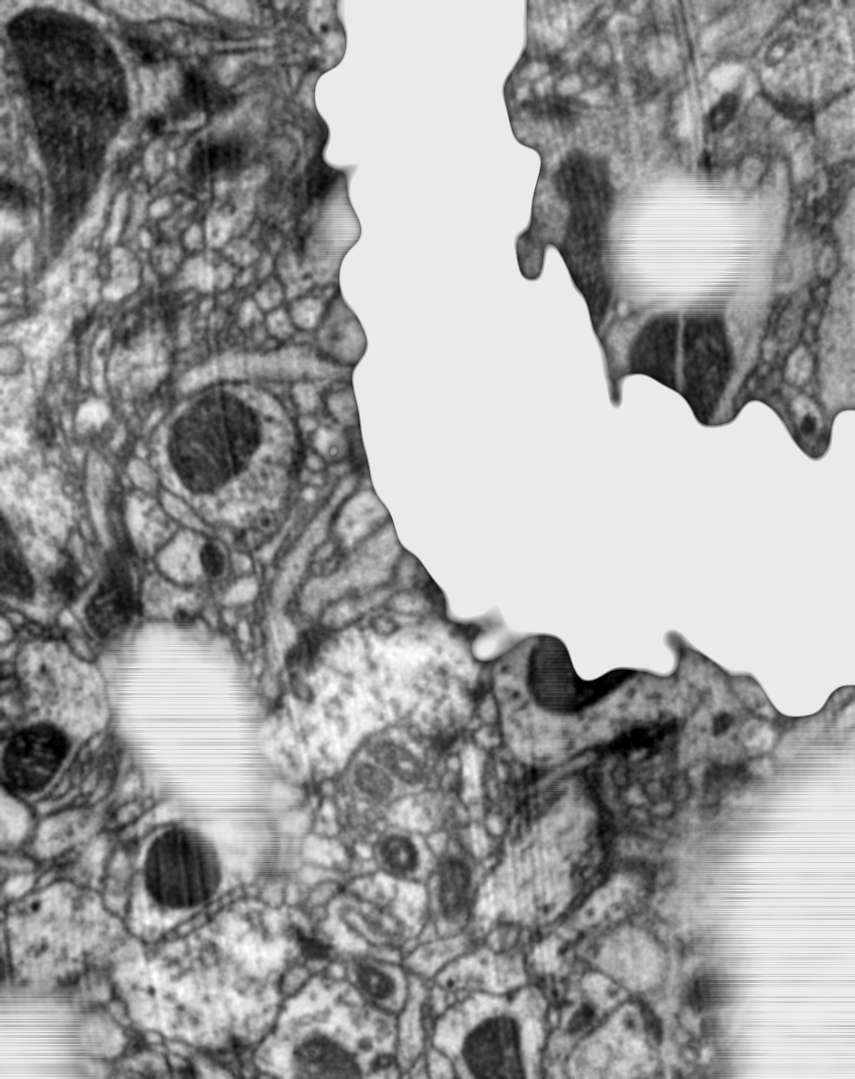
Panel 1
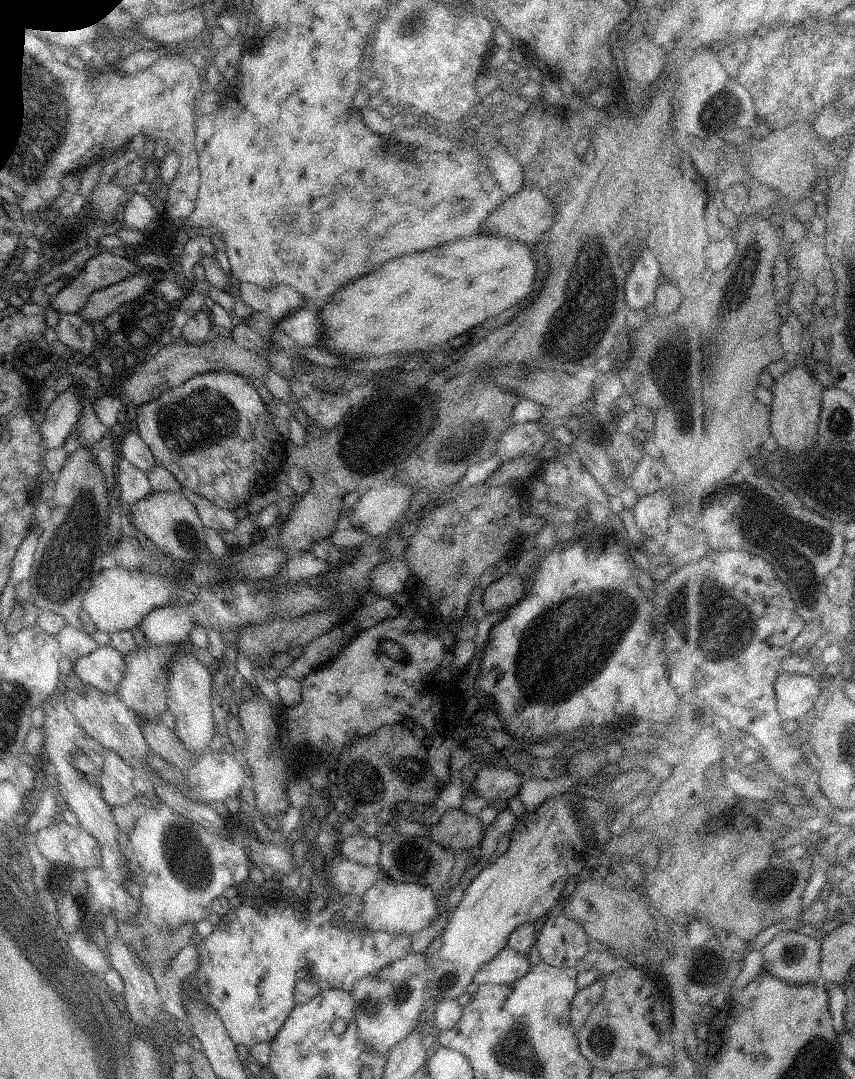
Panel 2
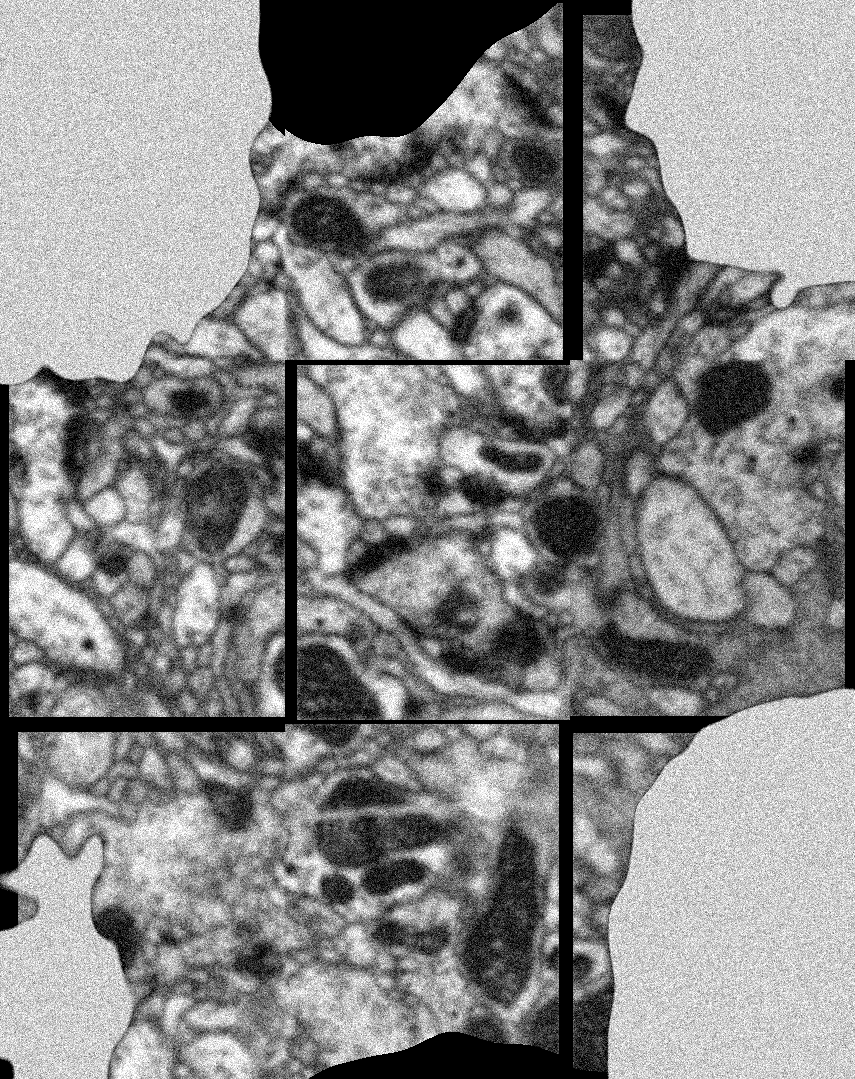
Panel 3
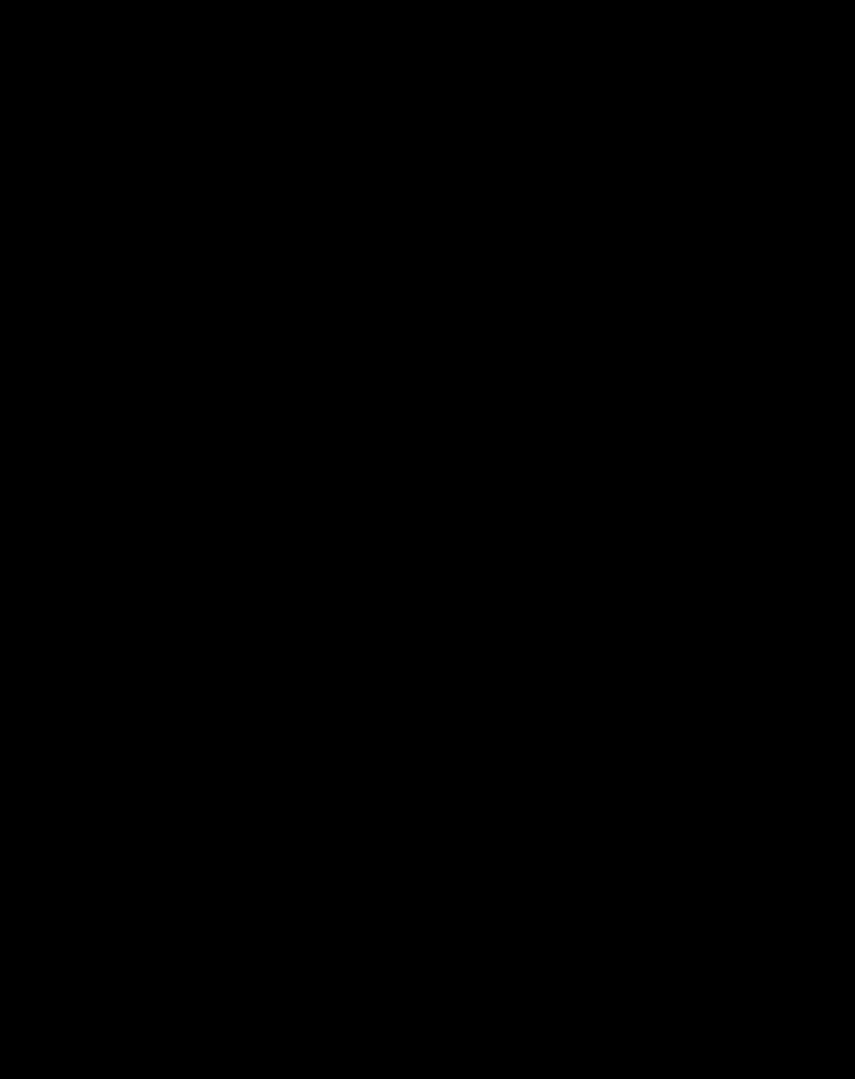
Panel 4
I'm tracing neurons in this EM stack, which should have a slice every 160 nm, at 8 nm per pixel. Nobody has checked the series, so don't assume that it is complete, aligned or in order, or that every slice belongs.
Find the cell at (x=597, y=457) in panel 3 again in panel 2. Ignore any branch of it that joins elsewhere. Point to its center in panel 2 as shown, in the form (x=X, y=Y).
(x=324, y=410)

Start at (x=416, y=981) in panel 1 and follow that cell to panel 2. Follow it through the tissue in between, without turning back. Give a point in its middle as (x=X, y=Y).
(x=402, y=1062)

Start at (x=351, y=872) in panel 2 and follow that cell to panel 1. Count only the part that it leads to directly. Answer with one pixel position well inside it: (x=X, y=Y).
(x=327, y=852)

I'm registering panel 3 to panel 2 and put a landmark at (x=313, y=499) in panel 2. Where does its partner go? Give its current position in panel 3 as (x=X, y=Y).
(x=502, y=474)

